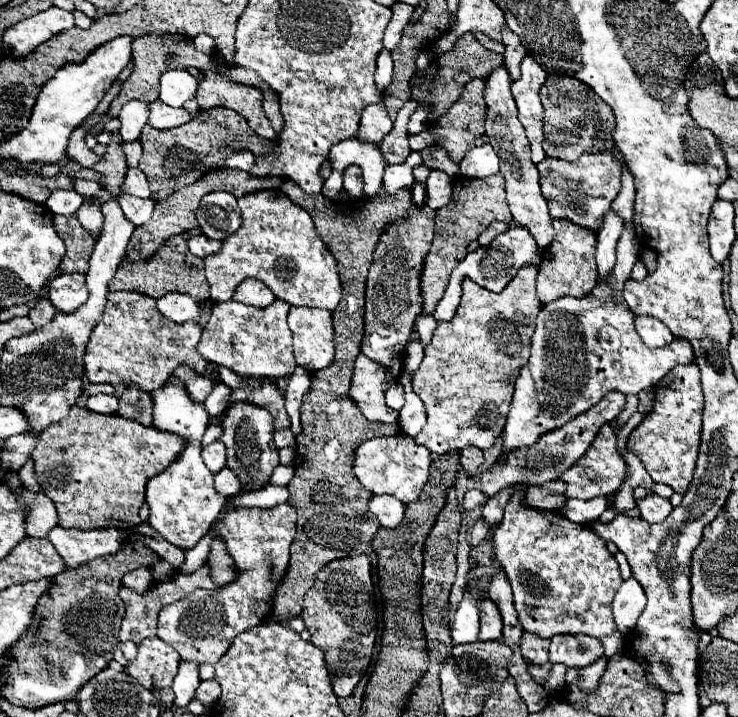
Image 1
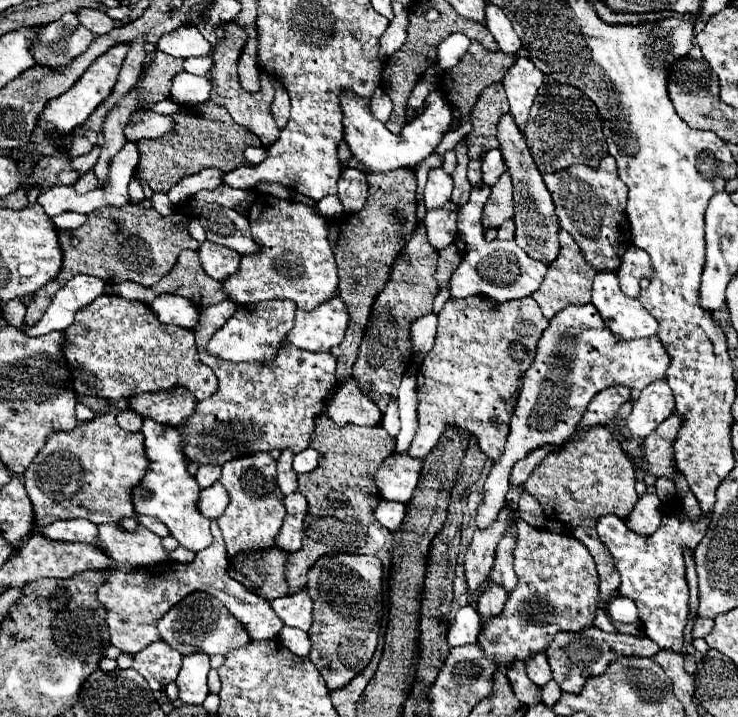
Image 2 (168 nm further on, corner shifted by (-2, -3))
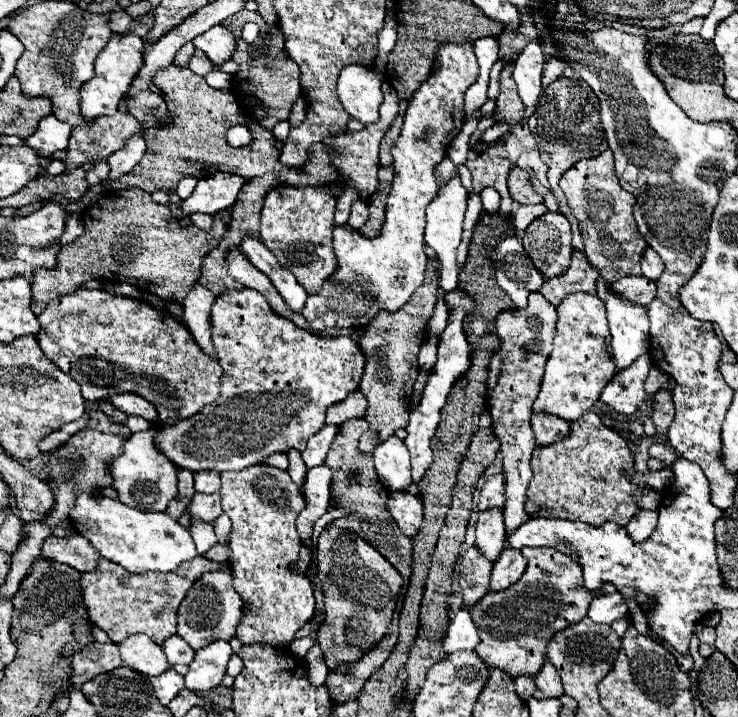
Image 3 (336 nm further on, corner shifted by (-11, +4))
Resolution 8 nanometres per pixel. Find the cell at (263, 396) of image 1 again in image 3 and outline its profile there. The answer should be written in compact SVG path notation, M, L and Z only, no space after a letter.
M244 288L244 290L226 290L224 294L216 296L214 300L214 306L212 306L212 342L214 342L214 348L216 348L216 354L218 354L218 362L222 364L222 392L220 392L220 398L216 398L216 402L212 404L206 404L202 408L202 412L190 416L190 418L184 418L172 426L166 426L162 432L160 432L160 438L156 438L156 444L160 446L160 450L164 450L164 454L168 458L172 458L172 462L176 462L180 468L188 468L192 472L198 472L198 470L218 470L218 472L224 472L224 470L242 470L246 466L252 466L252 464L258 464L262 460L266 460L270 454L274 452L288 452L290 448L296 448L296 450L304 450L306 448L306 442L310 436L314 436L316 432L320 432L326 422L326 410L328 406L340 402L342 398L346 398L352 390L358 390L358 384L360 384L360 378L362 378L362 372L364 372L364 354L360 352L360 346L354 344L348 336L336 336L336 338L326 338L326 336L316 336L304 328L298 328L292 320L286 320L286 318L280 318L276 316L272 310L270 310L270 304L266 302L266 298L252 290L252 288Z

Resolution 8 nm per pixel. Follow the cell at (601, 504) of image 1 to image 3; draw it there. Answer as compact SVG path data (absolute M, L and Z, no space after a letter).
M658 508L654 510L640 510L626 526L628 534L636 540L642 542L644 536L650 536L656 530L656 522L658 522Z

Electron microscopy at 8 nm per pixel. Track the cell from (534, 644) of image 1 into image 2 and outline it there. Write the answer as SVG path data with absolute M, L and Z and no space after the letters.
M543 653L535 655L531 661L527 661L525 665L527 669L527 677L535 683L535 685L547 685L551 681L551 669L549 669L549 663L547 663L547 657L543 657Z

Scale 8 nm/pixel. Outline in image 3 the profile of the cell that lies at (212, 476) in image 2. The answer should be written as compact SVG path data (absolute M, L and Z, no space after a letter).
M200 470L194 474L194 486L198 492L204 492L204 494L212 494L212 492L218 492L220 490L220 472L216 470Z

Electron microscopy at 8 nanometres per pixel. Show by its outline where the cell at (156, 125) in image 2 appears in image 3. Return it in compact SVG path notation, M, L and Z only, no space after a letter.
M116 110L114 116L96 118L92 128L74 128L68 144L66 172L78 168L88 160L106 160L112 152L120 150L128 138L144 130L144 122L136 120L128 110Z

